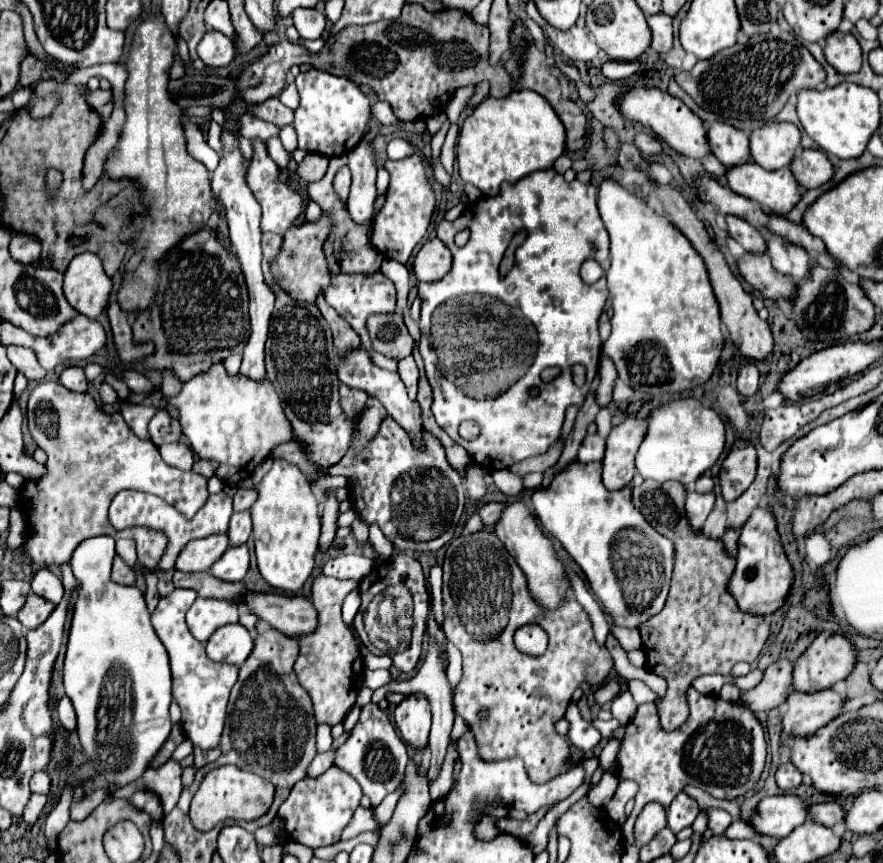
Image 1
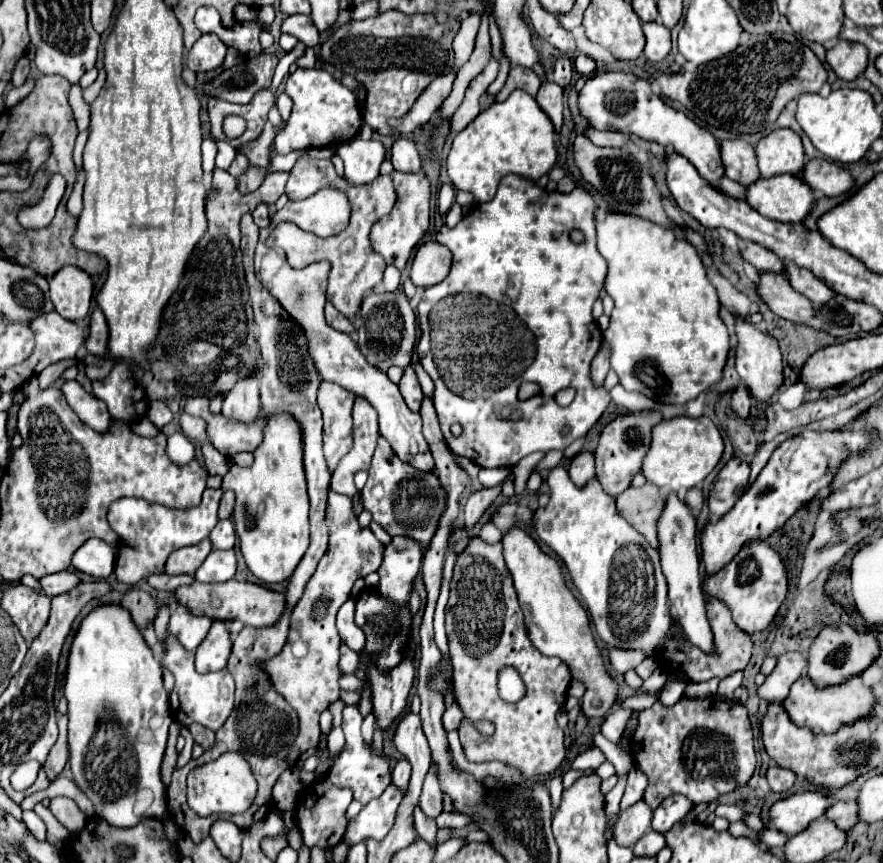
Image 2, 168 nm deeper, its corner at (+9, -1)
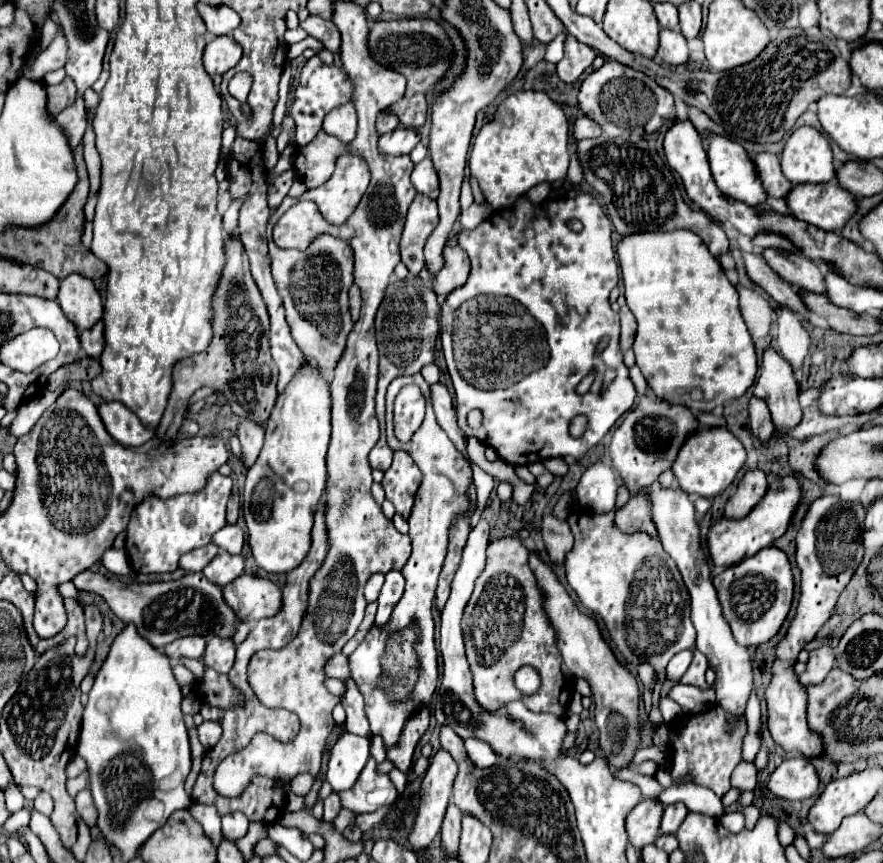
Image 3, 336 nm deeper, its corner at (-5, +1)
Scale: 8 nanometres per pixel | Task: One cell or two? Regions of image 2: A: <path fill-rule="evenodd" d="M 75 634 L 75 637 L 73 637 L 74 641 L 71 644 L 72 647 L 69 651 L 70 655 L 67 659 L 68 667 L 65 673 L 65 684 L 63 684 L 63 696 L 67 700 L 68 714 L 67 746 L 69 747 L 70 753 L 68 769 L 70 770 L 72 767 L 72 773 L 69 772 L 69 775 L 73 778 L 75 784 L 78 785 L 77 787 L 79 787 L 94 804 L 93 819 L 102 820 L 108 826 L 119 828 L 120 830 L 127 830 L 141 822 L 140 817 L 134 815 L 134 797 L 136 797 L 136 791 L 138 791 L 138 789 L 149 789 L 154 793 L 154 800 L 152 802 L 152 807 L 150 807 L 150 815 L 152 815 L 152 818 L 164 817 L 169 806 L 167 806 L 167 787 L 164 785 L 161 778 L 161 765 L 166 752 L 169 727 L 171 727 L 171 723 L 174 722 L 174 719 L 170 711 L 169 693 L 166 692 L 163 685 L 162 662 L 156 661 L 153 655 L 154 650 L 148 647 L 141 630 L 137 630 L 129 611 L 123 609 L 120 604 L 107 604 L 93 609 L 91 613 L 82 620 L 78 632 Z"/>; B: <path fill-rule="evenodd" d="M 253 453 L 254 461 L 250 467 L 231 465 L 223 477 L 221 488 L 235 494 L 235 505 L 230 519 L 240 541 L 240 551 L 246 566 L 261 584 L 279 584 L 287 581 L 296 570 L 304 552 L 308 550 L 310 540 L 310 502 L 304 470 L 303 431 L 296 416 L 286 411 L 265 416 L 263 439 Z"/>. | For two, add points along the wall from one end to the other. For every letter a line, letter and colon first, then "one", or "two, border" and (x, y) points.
A: one
B: one

